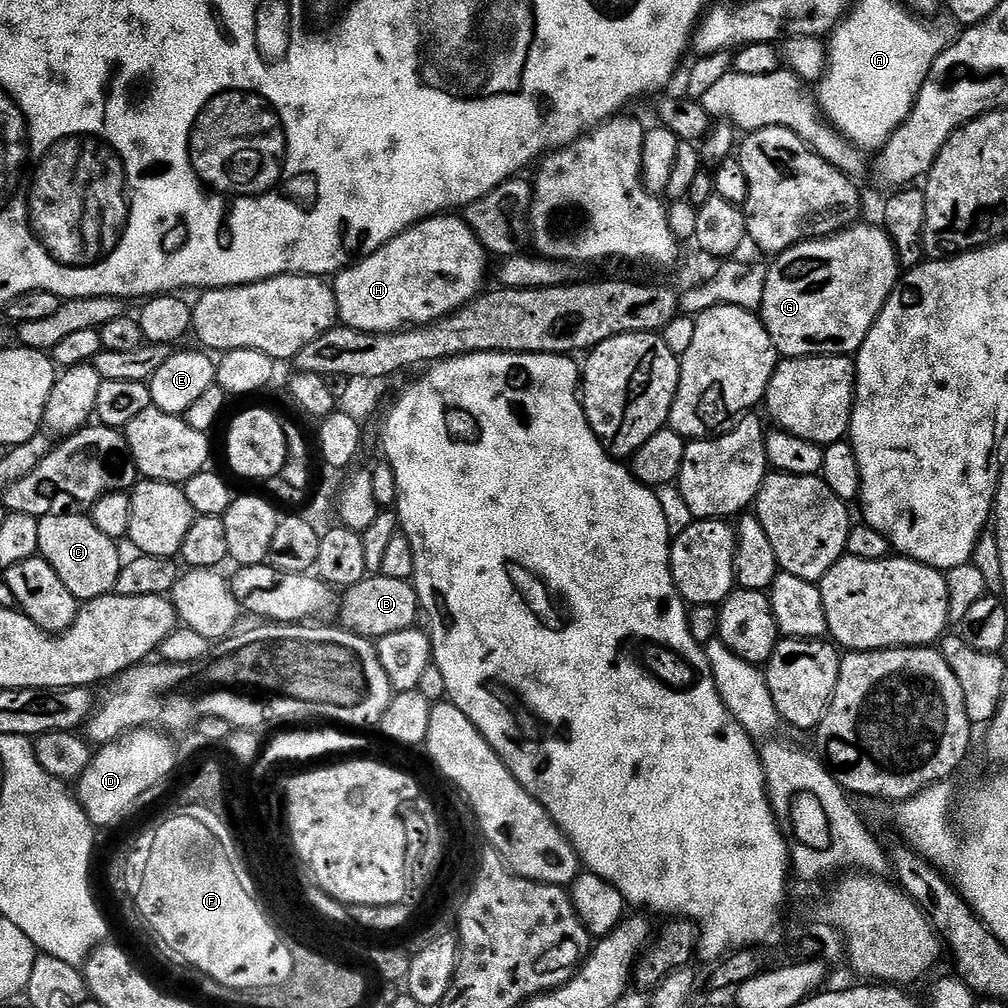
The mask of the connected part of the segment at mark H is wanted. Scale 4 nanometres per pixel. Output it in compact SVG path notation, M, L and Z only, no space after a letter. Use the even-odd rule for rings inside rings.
M459 215L429 216L411 228L403 229L381 248L384 252L404 248L408 254L400 256L400 260L392 260L392 256L388 256L388 260L380 260L380 249L374 250L335 273L336 311L344 308L344 315L338 320L345 328L356 324L354 330L359 332L365 332L367 328L398 332L433 324L435 320L466 307L481 295L485 287L490 253Z

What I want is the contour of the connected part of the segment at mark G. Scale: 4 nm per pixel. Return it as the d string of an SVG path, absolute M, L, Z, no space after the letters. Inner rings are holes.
M856 224L833 236L820 236L817 240L804 239L797 239L773 259L776 261L768 264L765 292L758 311L764 321L764 329L772 337L773 349L784 358L855 354L860 351L860 343L872 329L873 322L884 309L884 303L896 289L896 282L902 275L896 248L883 227L876 225L875 228L872 224Z

